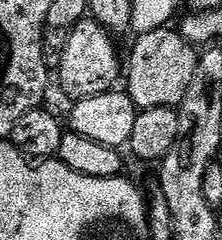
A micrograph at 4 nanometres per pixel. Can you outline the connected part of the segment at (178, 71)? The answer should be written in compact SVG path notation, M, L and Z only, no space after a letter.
M166 28L136 35L133 47L127 54L127 93L138 111L147 108L177 108L195 80L195 68L199 57L198 47L192 46L177 28Z

